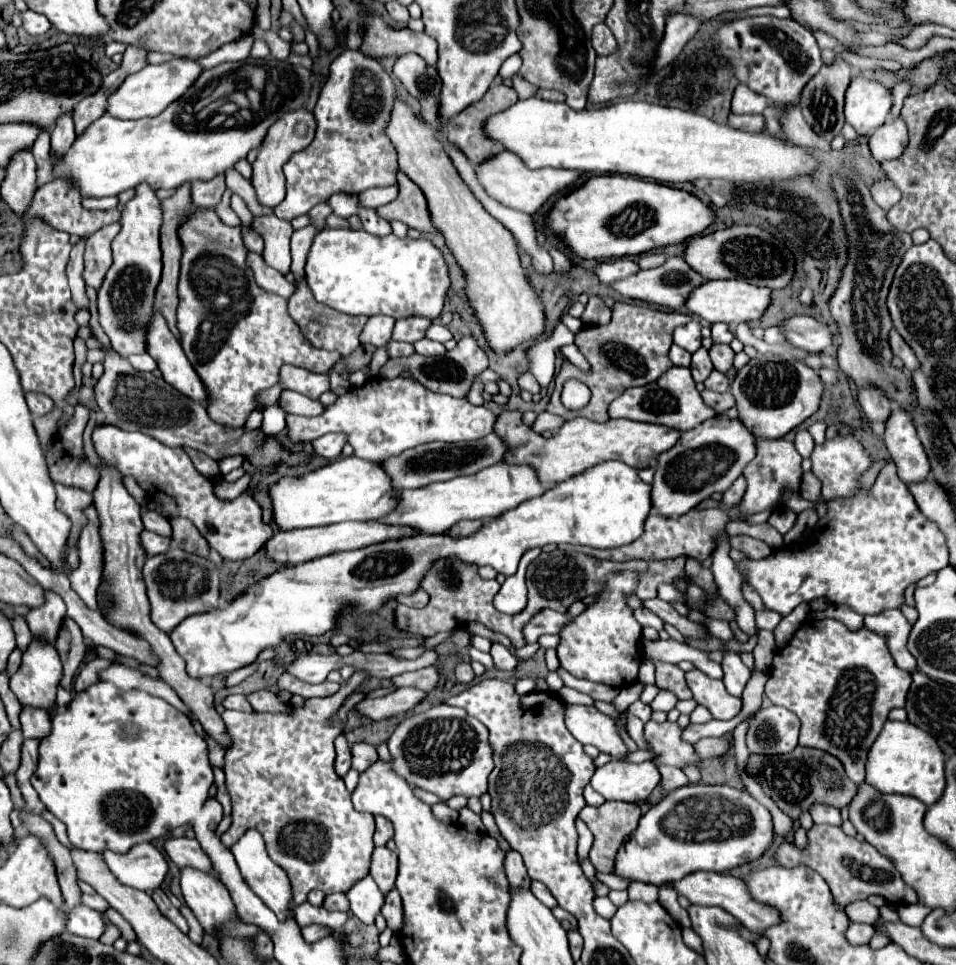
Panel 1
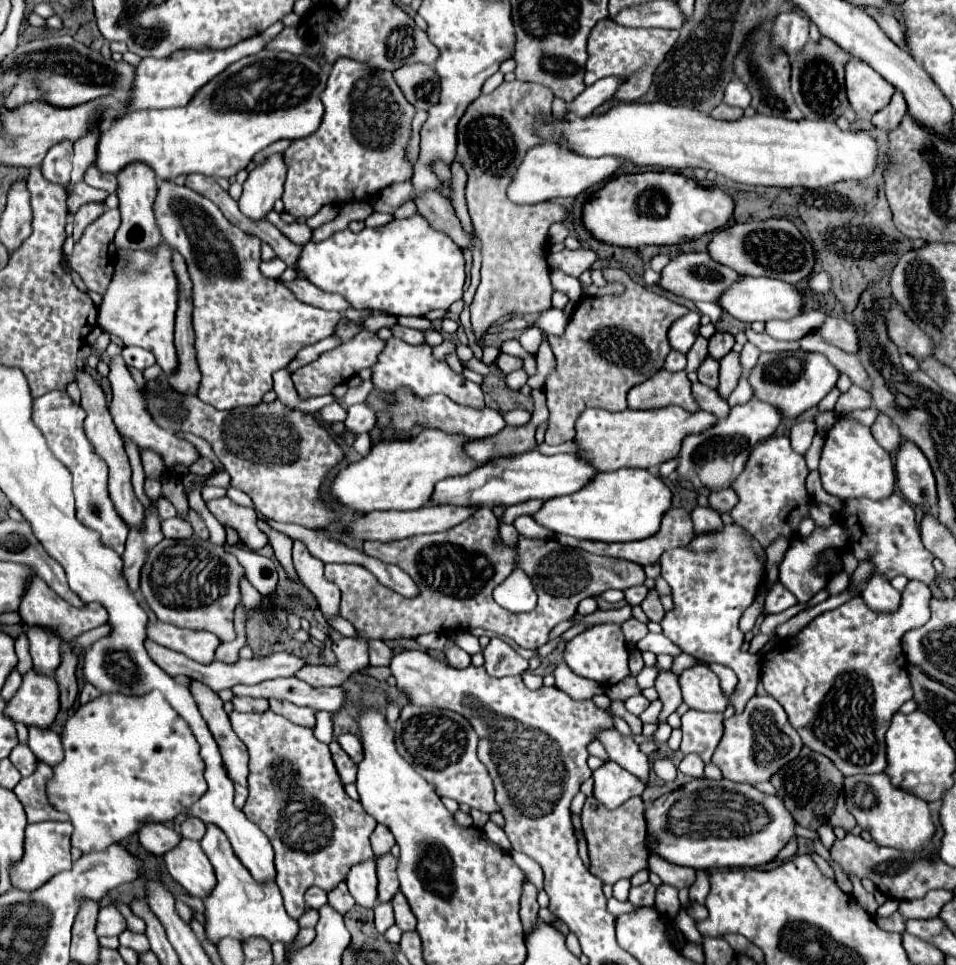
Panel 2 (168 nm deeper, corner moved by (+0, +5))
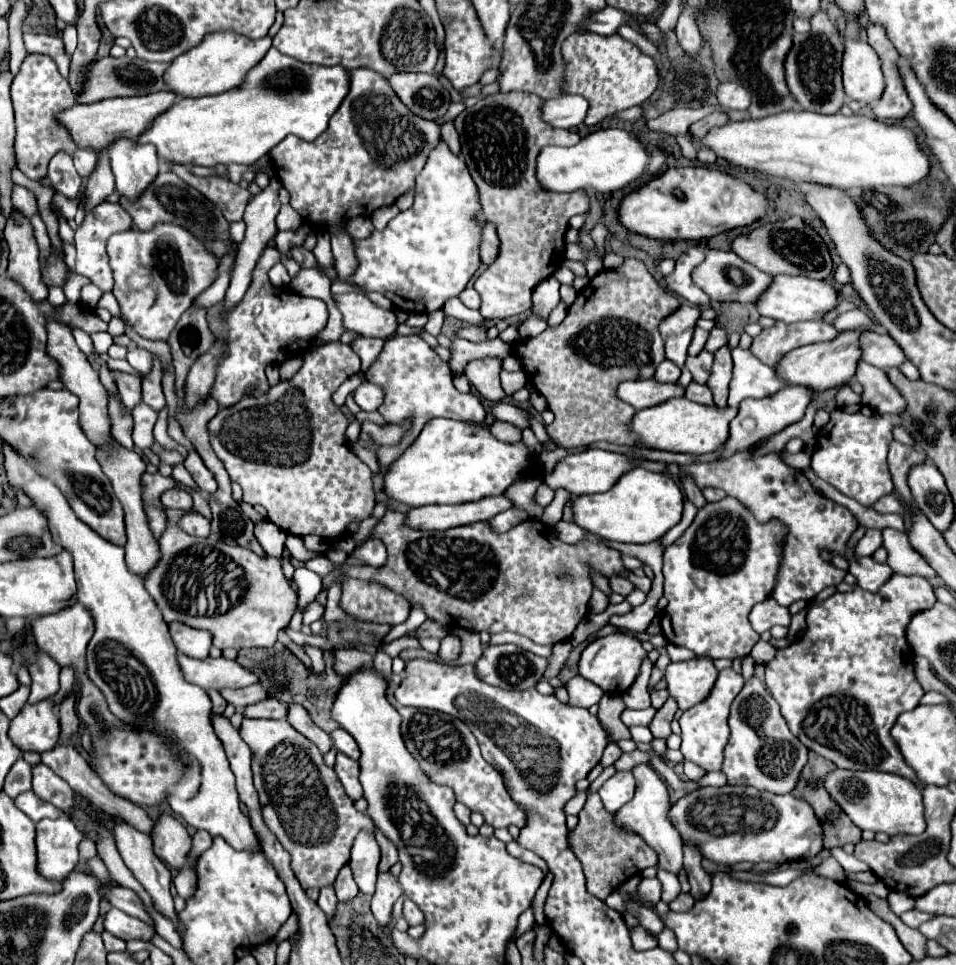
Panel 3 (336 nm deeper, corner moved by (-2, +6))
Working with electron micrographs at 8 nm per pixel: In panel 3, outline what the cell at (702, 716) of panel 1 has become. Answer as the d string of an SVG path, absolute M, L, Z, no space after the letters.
M725 668L719 672L719 678L715 682L715 688L711 690L711 694L707 696L707 700L703 700L701 704L689 708L687 712L683 712L683 716L679 718L681 724L681 752L685 756L685 760L691 760L695 764L699 764L701 768L709 770L721 770L723 764L723 748L729 740L729 726L727 726L727 716L729 716L729 706L735 700L735 696L741 692L743 688L743 678L741 674L737 674L733 668Z

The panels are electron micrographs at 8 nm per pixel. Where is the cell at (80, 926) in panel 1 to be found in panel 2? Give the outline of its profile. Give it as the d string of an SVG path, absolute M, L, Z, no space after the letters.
M109 905L109 907L99 909L99 919L97 919L97 929L95 929L99 937L101 935L119 937L125 929L127 929L127 921L117 907Z

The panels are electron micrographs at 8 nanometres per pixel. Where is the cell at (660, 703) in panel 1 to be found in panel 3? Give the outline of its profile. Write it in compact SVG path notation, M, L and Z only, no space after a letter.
M645 708L645 710L625 710L623 712L623 722L631 728L631 726L647 726L655 716L655 708Z

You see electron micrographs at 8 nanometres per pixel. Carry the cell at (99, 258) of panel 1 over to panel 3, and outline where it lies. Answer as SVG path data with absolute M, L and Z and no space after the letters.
M103 202L97 208L93 208L93 212L89 212L85 216L83 224L75 230L75 248L77 248L75 272L89 278L99 290L109 292L113 288L113 270L109 268L109 256L105 252L105 246L107 246L109 236L113 236L117 232L125 232L129 228L133 228L133 220L125 212L125 208L121 208L121 204Z

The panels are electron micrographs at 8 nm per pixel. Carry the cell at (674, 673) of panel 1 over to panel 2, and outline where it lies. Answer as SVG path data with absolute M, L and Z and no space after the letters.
M661 669L659 677L655 681L655 689L659 693L659 699L663 703L663 709L659 713L659 723L665 723L665 719L677 711L677 707L683 703L681 699L681 689L677 683L677 675L673 675L671 671Z

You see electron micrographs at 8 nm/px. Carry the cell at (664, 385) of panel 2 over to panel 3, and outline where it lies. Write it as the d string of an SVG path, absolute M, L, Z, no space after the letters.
M655 378L649 380L633 380L633 382L623 382L619 386L619 398L629 402L635 410L651 408L657 404L667 402L669 398L683 396L685 388L679 382L673 384L661 384Z

